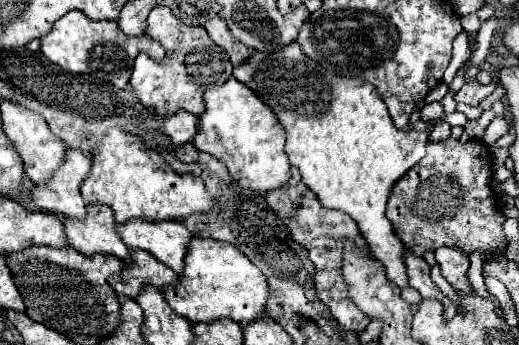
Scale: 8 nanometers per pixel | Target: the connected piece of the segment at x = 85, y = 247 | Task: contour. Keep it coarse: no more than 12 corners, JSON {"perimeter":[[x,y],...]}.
{"perimeter":[[91,203],[87,221],[63,223],[79,253],[131,263],[111,207]]}

